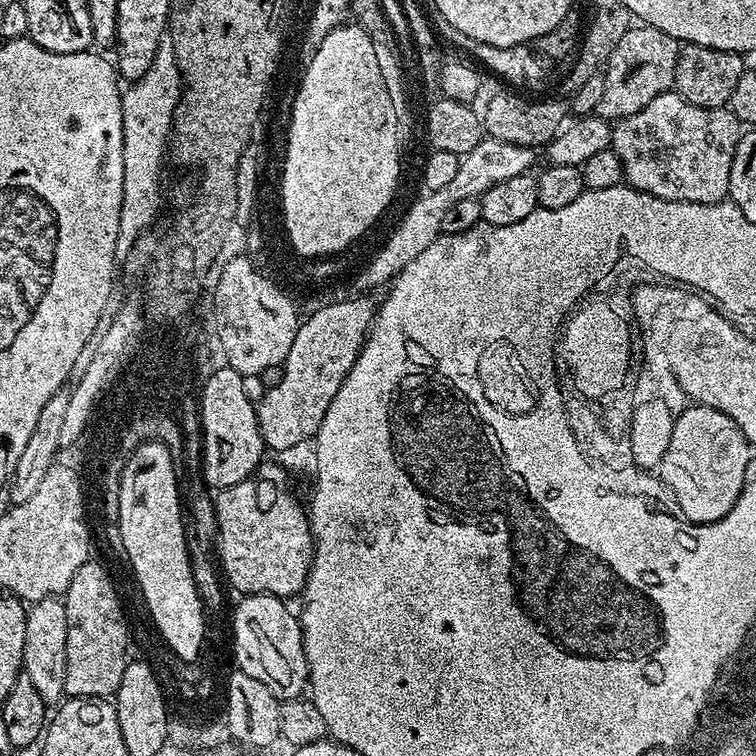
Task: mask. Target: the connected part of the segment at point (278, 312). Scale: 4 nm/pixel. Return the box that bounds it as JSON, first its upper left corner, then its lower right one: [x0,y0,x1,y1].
[216,258,300,376]

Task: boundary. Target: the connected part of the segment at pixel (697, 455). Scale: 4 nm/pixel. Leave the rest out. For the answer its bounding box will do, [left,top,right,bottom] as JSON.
[658,403,754,524]

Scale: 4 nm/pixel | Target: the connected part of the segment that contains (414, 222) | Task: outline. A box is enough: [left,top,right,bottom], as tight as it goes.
[356,136,537,294]

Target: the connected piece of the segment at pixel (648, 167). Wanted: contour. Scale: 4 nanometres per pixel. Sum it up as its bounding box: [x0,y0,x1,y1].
[612,90,742,204]

